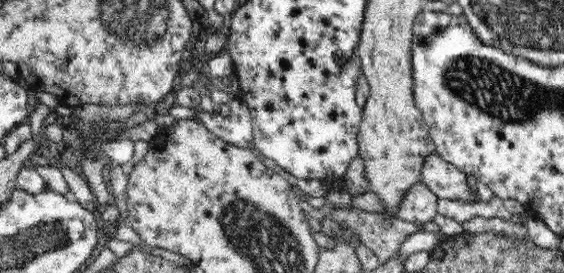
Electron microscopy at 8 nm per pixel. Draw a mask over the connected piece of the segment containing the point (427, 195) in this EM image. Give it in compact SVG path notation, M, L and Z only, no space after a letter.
M422 181L415 183L400 199L392 218L402 219L418 226L429 223L437 216L438 198Z

